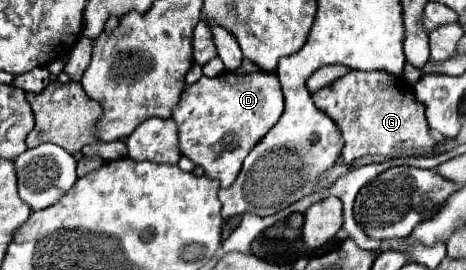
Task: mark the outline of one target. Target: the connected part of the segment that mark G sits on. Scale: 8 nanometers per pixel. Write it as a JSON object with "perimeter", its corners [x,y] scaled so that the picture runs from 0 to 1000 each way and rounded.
{"perimeter":[[[755,259],[749,270],[742,278],[751,281],[734,281],[670,348],[674,385],[700,415],[734,489],[738,607],[751,615],[790,570],[837,578],[837,563],[884,563],[910,578],[936,541],[906,385],[893,370],[888,326],[876,304],[826,263]]]}

